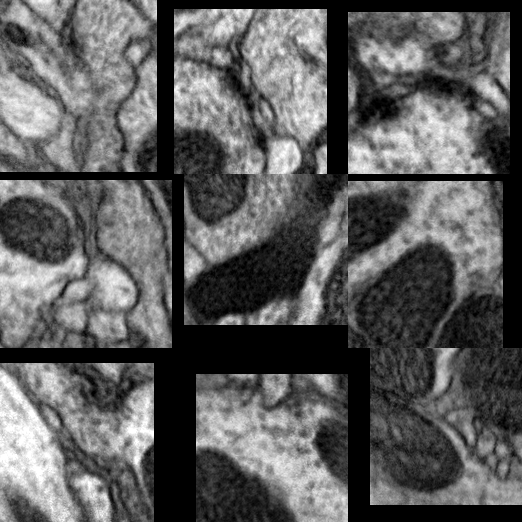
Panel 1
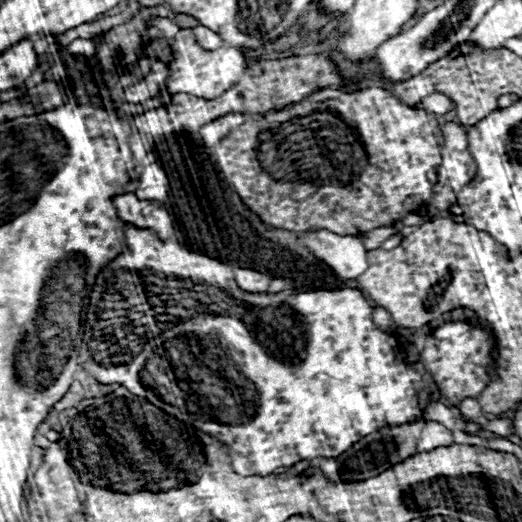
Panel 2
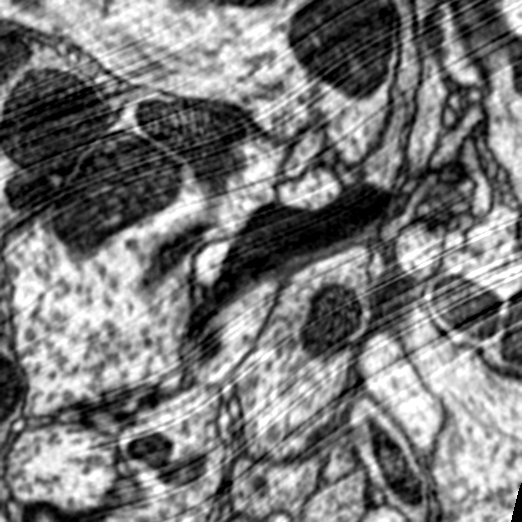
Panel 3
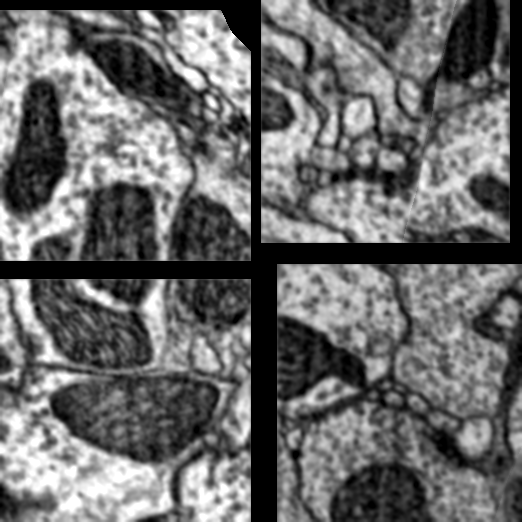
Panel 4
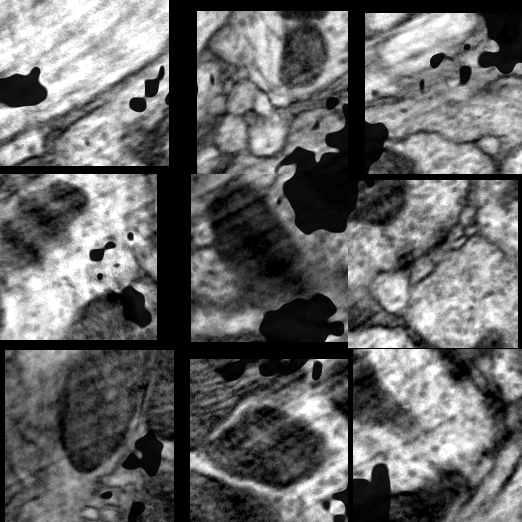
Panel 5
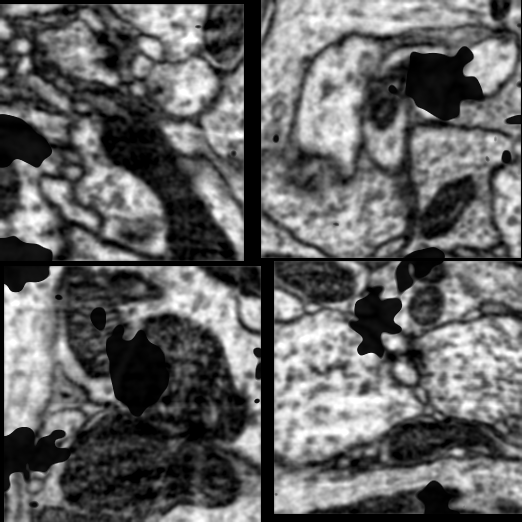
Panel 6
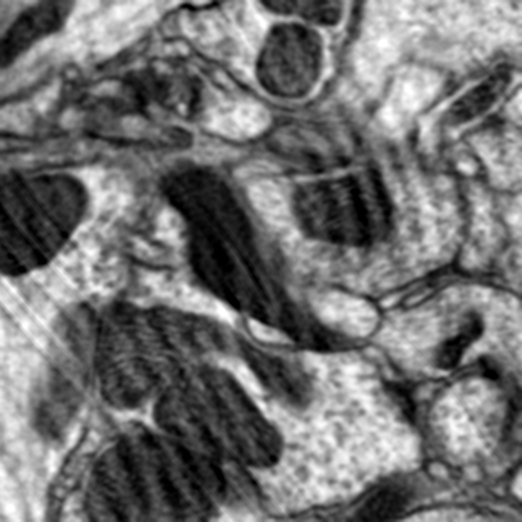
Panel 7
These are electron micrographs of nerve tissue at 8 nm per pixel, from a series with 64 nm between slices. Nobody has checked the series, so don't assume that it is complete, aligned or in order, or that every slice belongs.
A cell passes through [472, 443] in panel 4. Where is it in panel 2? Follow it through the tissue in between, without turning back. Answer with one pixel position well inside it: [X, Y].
[346, 256]

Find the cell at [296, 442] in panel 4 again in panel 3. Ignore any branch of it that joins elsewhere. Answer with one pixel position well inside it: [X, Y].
[339, 463]

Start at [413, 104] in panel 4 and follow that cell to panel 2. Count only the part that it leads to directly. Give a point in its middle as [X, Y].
[214, 132]

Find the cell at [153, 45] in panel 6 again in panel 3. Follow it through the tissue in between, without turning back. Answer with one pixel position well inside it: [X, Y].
[453, 240]

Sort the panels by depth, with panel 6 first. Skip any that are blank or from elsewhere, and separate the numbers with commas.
6, 3, 7, 2, 1, 5, 4

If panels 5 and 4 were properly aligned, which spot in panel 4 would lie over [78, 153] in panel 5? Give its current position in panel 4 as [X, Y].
[436, 212]

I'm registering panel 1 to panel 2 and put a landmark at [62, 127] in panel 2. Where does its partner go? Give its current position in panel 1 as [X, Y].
[146, 449]

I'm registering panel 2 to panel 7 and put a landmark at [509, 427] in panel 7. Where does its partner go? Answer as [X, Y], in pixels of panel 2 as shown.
[504, 367]

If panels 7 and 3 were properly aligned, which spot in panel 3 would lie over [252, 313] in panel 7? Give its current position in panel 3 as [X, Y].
[234, 248]

